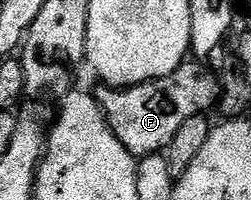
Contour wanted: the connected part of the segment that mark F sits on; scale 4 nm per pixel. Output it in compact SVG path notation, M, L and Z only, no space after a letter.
M183 62L172 74L147 84L137 84L132 88L99 87L96 95L98 105L110 128L127 150L135 156L156 156L165 153L172 138L188 122L188 118L209 113L222 96L223 81L206 69L202 62Z

